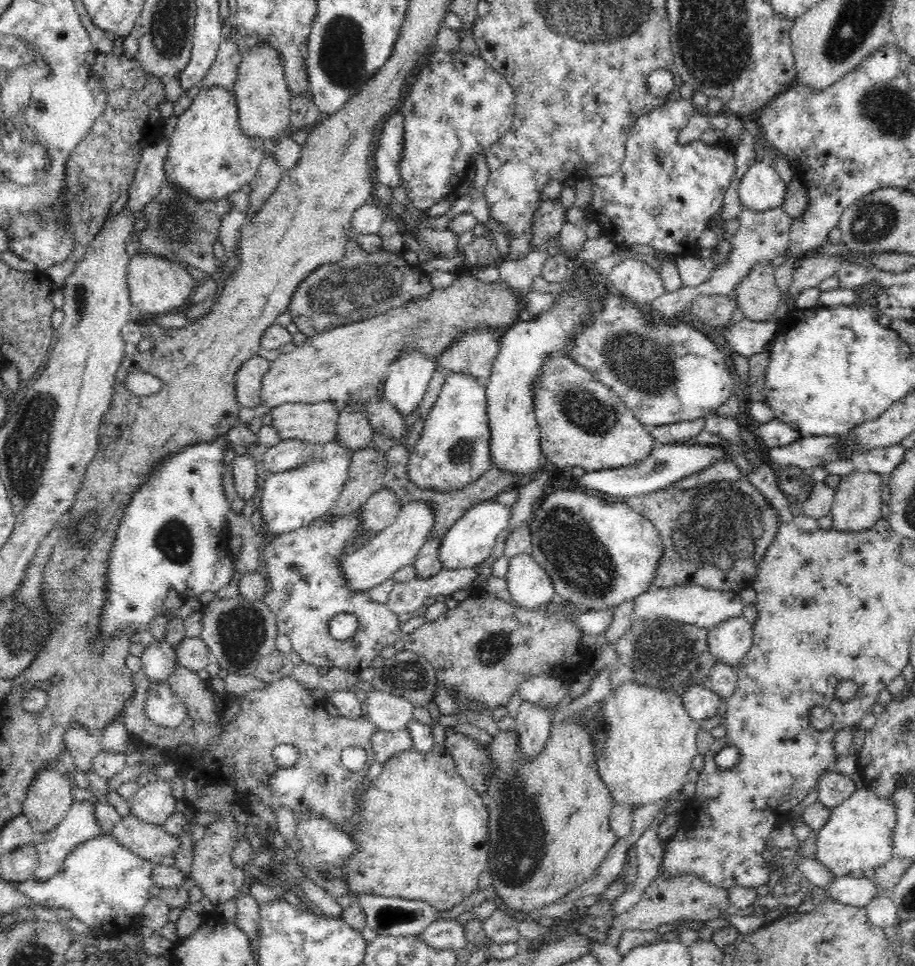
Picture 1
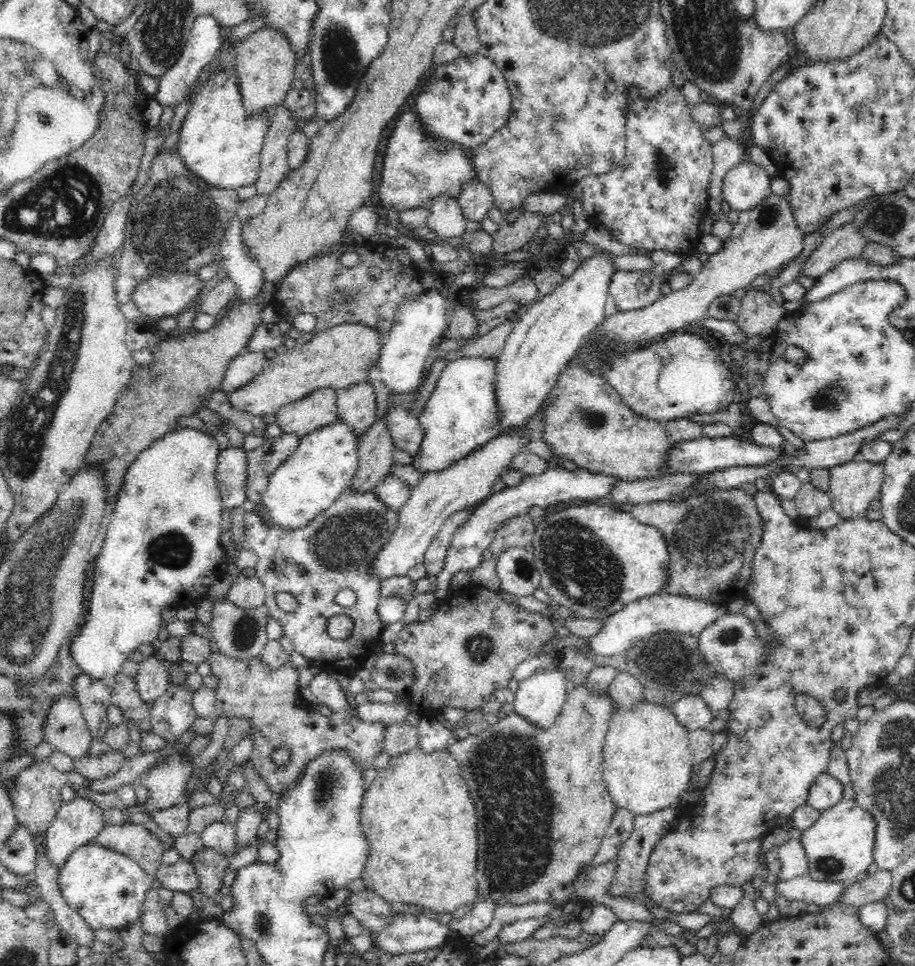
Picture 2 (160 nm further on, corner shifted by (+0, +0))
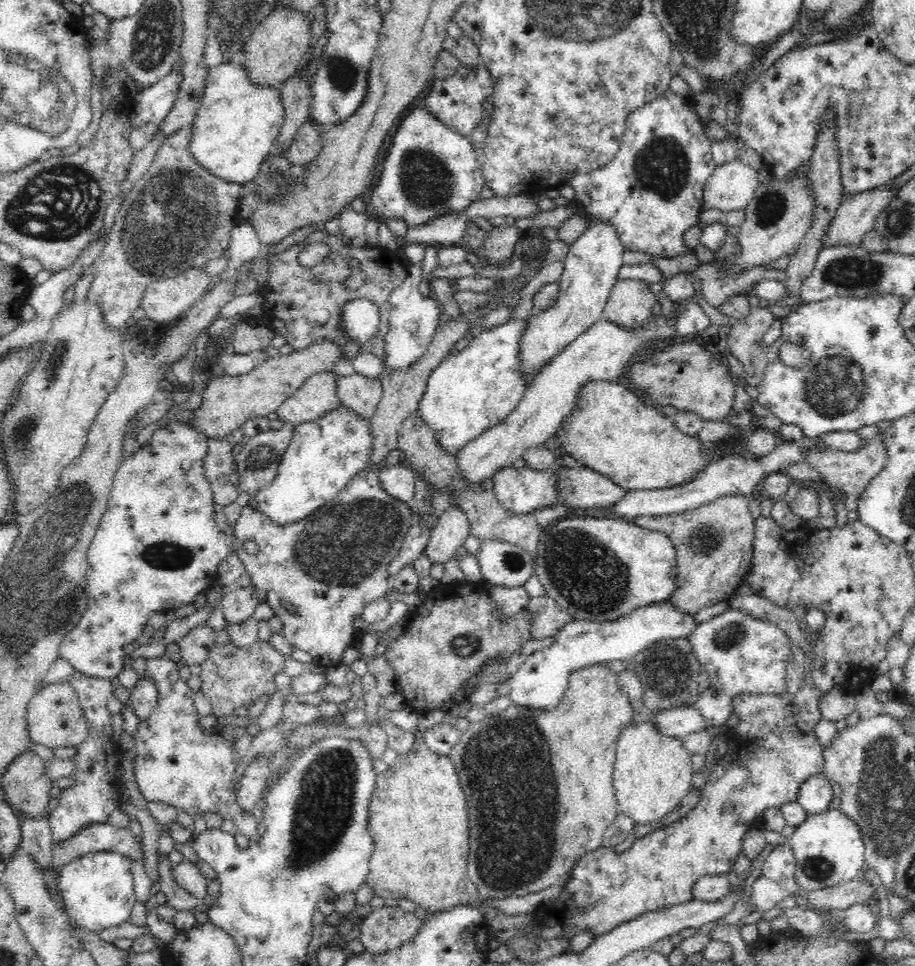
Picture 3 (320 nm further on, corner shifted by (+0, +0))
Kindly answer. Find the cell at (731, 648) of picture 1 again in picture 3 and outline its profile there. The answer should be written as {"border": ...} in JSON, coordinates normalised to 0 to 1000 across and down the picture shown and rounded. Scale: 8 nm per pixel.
{"border":[[[796,627],[793,633],[763,646],[751,658],[755,665],[761,682],[774,696],[777,711],[798,720],[800,724],[813,718],[857,718],[860,714],[859,689],[866,680],[867,664],[855,650],[839,642],[824,640],[814,633]]]}

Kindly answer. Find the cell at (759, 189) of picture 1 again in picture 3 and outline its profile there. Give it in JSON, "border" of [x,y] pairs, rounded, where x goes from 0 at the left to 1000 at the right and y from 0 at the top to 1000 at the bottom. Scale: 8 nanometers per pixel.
{"border":[[[808,164],[798,168],[784,171],[784,174],[776,182],[769,195],[769,203],[767,203],[767,218],[770,217],[787,217],[793,223],[800,217],[814,216],[823,207],[826,201],[826,195],[831,193],[828,178],[820,171],[811,169]]]}

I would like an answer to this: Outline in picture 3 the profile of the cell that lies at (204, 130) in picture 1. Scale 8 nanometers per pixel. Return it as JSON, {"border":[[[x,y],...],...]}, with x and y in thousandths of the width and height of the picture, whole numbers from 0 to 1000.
{"border":[[[244,64],[230,69],[225,77],[223,99],[219,112],[210,126],[210,145],[208,158],[225,177],[235,180],[242,186],[258,189],[262,193],[274,192],[284,179],[286,167],[294,160],[310,128],[310,109],[306,102],[306,94],[295,88],[280,88],[273,84],[271,73],[264,66]]]}

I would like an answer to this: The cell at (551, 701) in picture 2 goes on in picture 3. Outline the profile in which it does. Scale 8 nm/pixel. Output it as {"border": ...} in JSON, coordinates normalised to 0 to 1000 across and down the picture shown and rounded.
{"border":[[[732,622],[694,629],[675,642],[654,644],[625,641],[605,657],[601,671],[581,676],[564,698],[555,703],[556,723],[562,730],[603,737],[614,727],[625,695],[656,686],[677,689],[693,683],[697,676],[721,663],[751,660],[762,648],[758,637],[743,634]]]}

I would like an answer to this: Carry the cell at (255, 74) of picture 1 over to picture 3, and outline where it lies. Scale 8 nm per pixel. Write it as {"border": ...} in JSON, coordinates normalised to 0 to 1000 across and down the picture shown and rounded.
{"border":[[[310,6],[301,8],[281,25],[273,39],[267,43],[268,66],[271,80],[280,88],[295,88],[306,92],[307,87],[319,78],[330,65],[339,49],[339,20],[337,14]]]}

